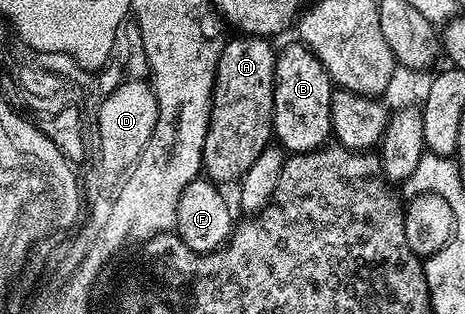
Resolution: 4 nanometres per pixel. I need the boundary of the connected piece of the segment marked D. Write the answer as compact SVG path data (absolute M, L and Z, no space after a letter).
M126 78L116 89L102 98L97 117L97 131L101 153L100 164L108 173L124 174L132 168L158 121L158 100L152 84L144 78Z

